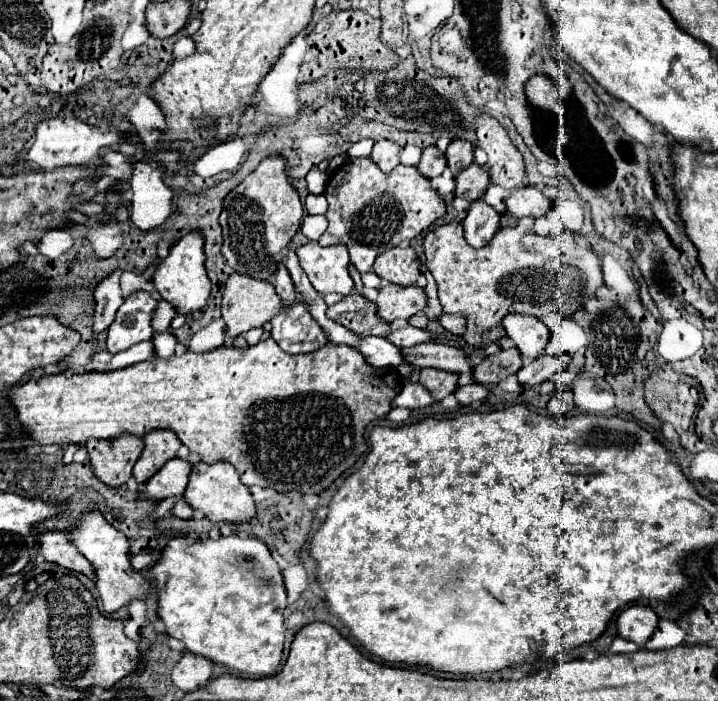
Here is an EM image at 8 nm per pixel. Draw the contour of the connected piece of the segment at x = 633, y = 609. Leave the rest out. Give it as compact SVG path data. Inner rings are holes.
M631 605L623 609L617 617L617 633L633 643L645 643L657 627L659 617L651 607L645 605Z

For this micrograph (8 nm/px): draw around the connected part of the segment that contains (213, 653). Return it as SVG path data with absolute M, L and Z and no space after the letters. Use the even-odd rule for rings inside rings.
M235 533L227 537L221 535L219 539L207 537L197 541L191 541L185 535L171 537L159 555L159 561L151 567L151 575L159 599L157 615L165 623L167 633L183 641L187 651L255 677L277 673L285 641L283 611L287 607L287 593L281 569L263 541L257 537L241 539Z

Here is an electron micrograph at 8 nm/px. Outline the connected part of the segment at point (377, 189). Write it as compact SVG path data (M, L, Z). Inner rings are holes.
M369 157L347 159L335 169L327 181L325 193L329 209L325 213L329 227L319 237L321 247L343 243L349 247L351 263L359 273L373 269L377 255L403 241L411 241L425 231L435 219L445 215L445 201L431 187L431 181L415 167L397 165L391 173L383 173Z

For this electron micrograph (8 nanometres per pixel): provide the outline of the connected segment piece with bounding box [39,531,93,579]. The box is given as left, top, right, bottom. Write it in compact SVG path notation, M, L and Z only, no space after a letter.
M43 531L39 533L39 551L43 557L51 563L57 563L65 569L79 571L87 577L93 579L93 567L91 563L73 547L73 543L67 539L65 533L61 531Z

